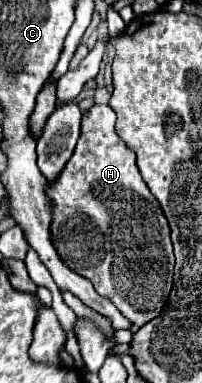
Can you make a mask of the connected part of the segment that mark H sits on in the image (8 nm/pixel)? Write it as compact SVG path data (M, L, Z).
M93 105L87 113L83 113L81 135L75 151L59 177L45 187L45 193L53 203L51 241L61 261L71 271L89 279L99 295L107 297L127 319L131 319L133 325L137 325L135 329L155 319L167 303L173 287L175 259L169 223L159 201L153 197L137 169L135 153L127 149L125 141L115 133L115 111L109 105Z

